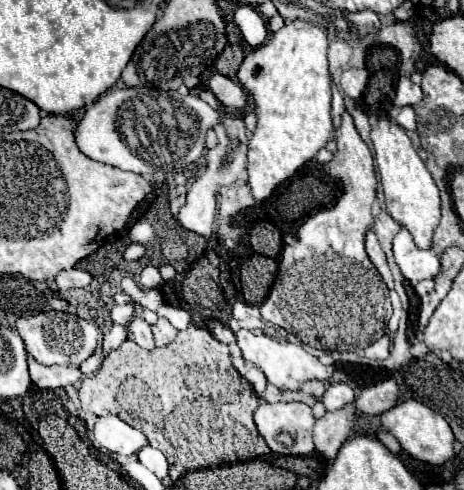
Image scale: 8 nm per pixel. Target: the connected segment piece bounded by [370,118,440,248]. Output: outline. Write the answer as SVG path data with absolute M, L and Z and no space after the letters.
M378 118L376 126L372 128L370 138L374 144L376 166L382 178L388 214L412 232L414 242L420 248L430 248L434 228L438 226L438 220L440 220L440 194L426 164L420 160L404 128L400 128L390 118Z

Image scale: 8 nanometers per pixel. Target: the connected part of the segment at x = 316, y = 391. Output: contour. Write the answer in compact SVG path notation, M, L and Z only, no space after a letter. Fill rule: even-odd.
M310 380L310 382L306 382L304 386L302 386L302 391L306 394L313 395L314 397L320 399L325 393L325 386L322 382L318 382L318 380Z

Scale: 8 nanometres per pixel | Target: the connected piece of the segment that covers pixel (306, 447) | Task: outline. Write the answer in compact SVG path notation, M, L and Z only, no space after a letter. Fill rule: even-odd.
M288 402L288 404L262 404L254 412L254 422L264 436L266 444L274 454L282 456L312 456L314 444L312 444L312 426L314 416L310 406L302 402Z

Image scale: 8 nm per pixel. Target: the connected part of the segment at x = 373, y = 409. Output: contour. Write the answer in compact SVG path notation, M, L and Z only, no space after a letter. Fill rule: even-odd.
M384 380L380 384L364 388L356 398L356 414L358 416L380 416L382 412L390 410L396 404L398 386L394 380Z

